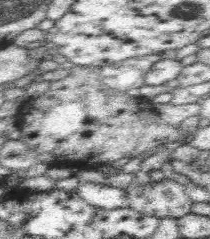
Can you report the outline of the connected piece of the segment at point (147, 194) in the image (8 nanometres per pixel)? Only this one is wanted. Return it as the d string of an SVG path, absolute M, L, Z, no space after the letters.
M163 178L149 187L141 187L132 181L125 190L129 208L141 214L161 219L177 220L191 213L191 198L185 194L187 187L175 180Z

